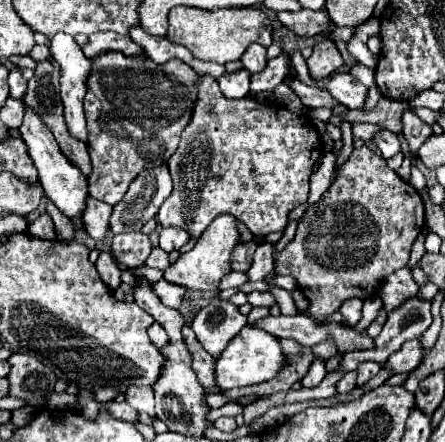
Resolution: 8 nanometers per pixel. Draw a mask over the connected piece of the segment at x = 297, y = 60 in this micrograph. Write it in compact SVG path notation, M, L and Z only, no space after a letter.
M294 50L290 53L290 58L293 66L296 69L298 78L308 86L322 88L325 85L326 79L315 81L311 78L307 67L306 60L303 58L299 50Z

